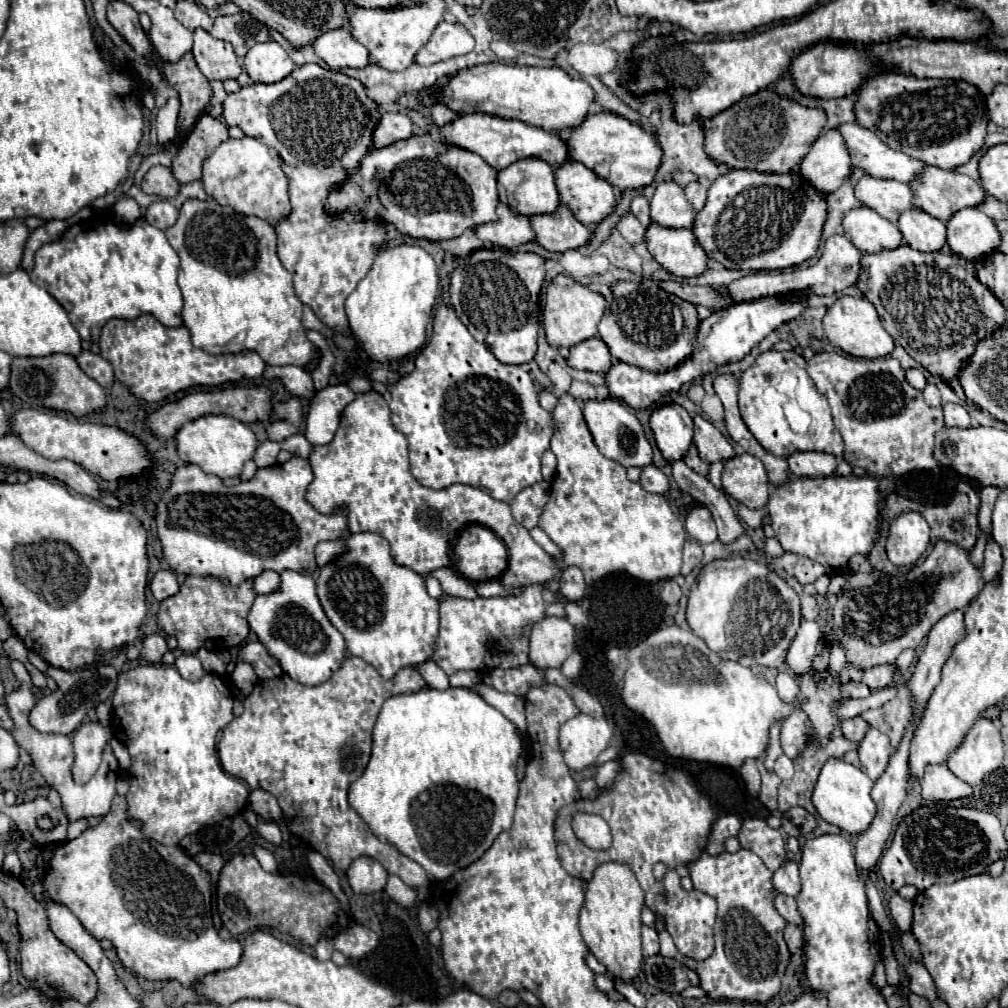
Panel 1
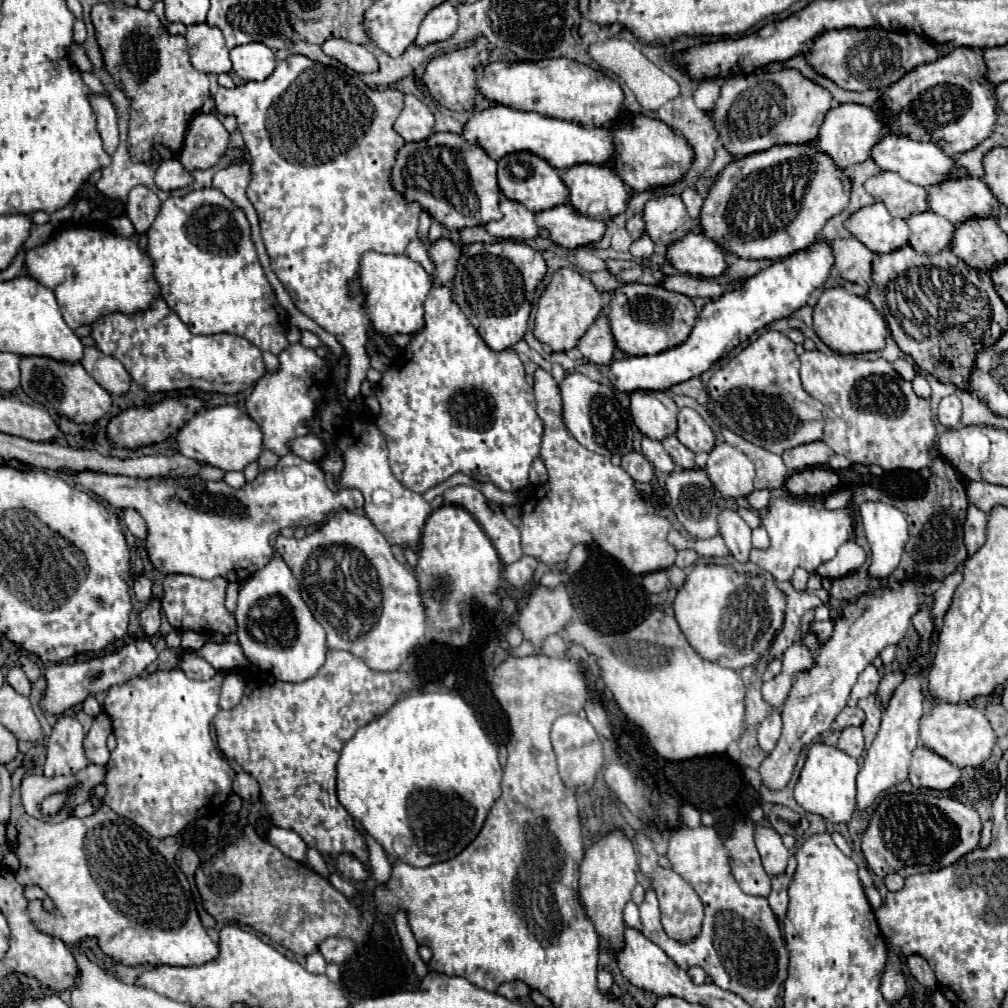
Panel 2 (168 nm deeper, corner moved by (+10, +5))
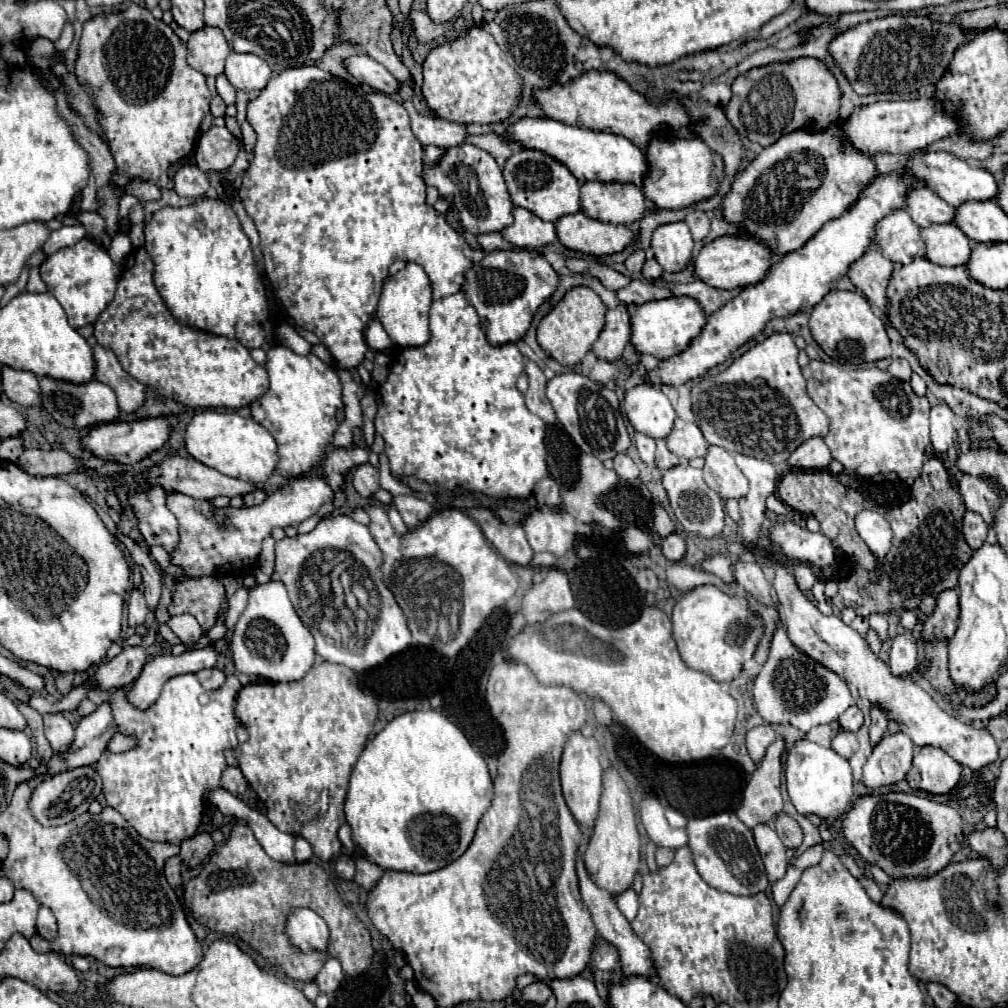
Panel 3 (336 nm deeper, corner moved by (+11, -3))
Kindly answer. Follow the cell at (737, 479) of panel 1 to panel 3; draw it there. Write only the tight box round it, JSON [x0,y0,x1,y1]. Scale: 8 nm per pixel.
[703,446,749,500]

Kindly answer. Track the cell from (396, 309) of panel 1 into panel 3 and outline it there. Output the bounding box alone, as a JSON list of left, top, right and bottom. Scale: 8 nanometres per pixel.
[377,262,431,346]

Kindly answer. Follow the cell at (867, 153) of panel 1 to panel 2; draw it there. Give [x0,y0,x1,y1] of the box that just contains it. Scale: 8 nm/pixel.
[872,136,970,186]

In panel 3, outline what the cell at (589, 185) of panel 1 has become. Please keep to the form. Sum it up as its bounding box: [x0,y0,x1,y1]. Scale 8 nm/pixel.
[581,182,647,224]

